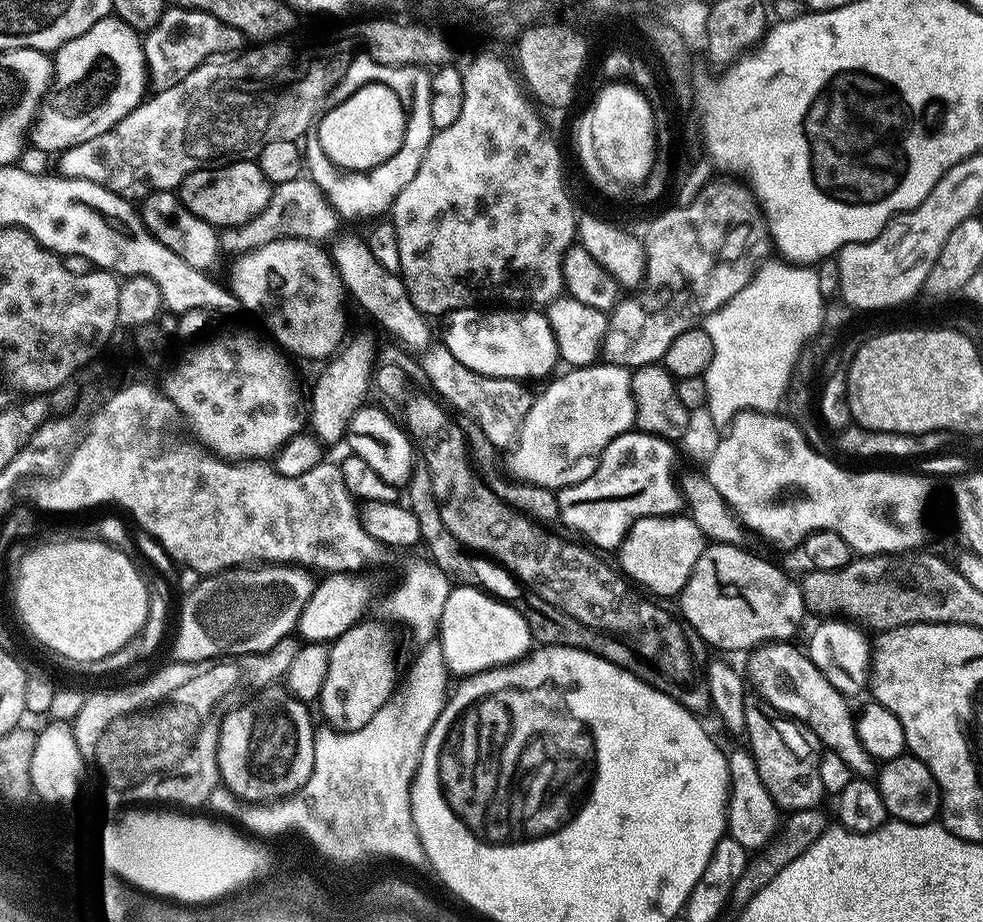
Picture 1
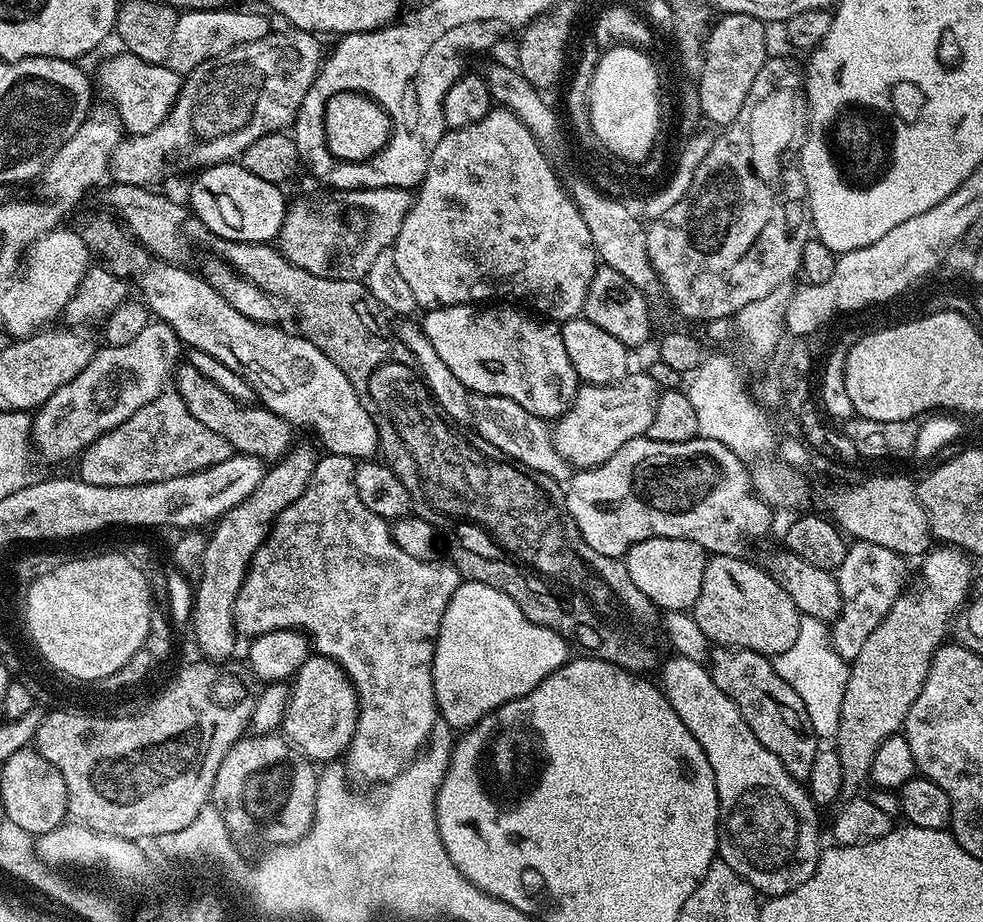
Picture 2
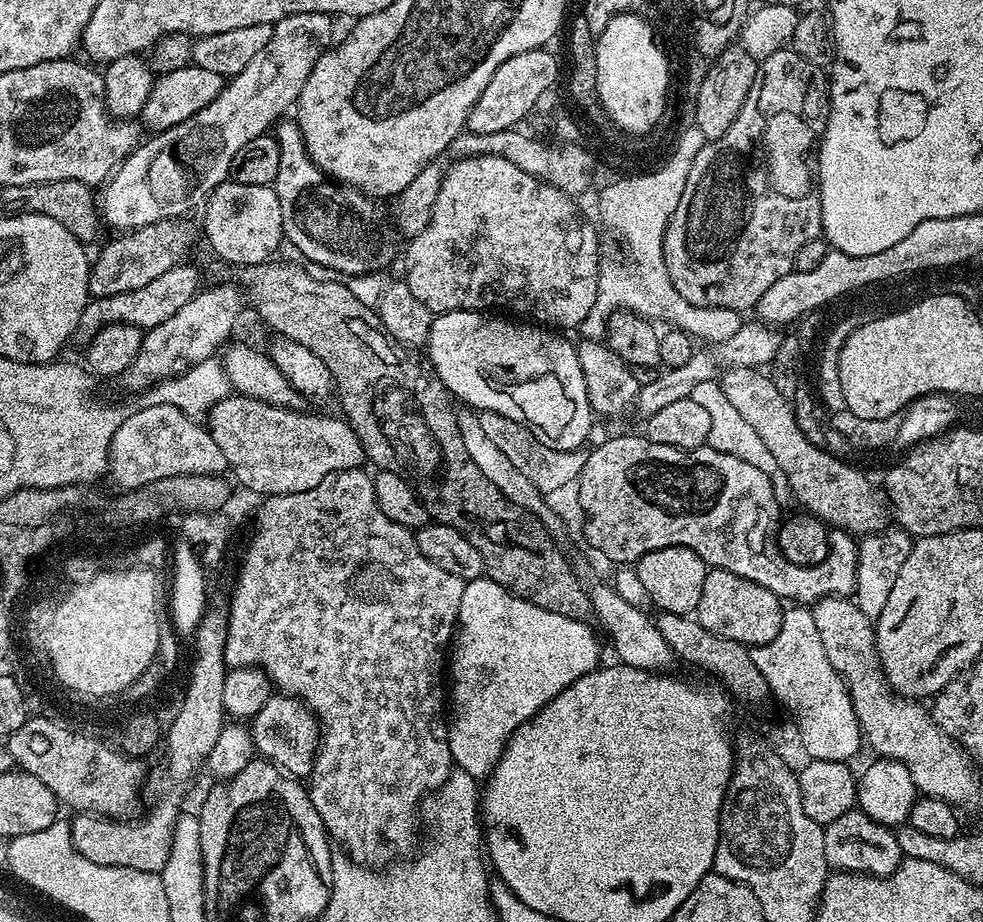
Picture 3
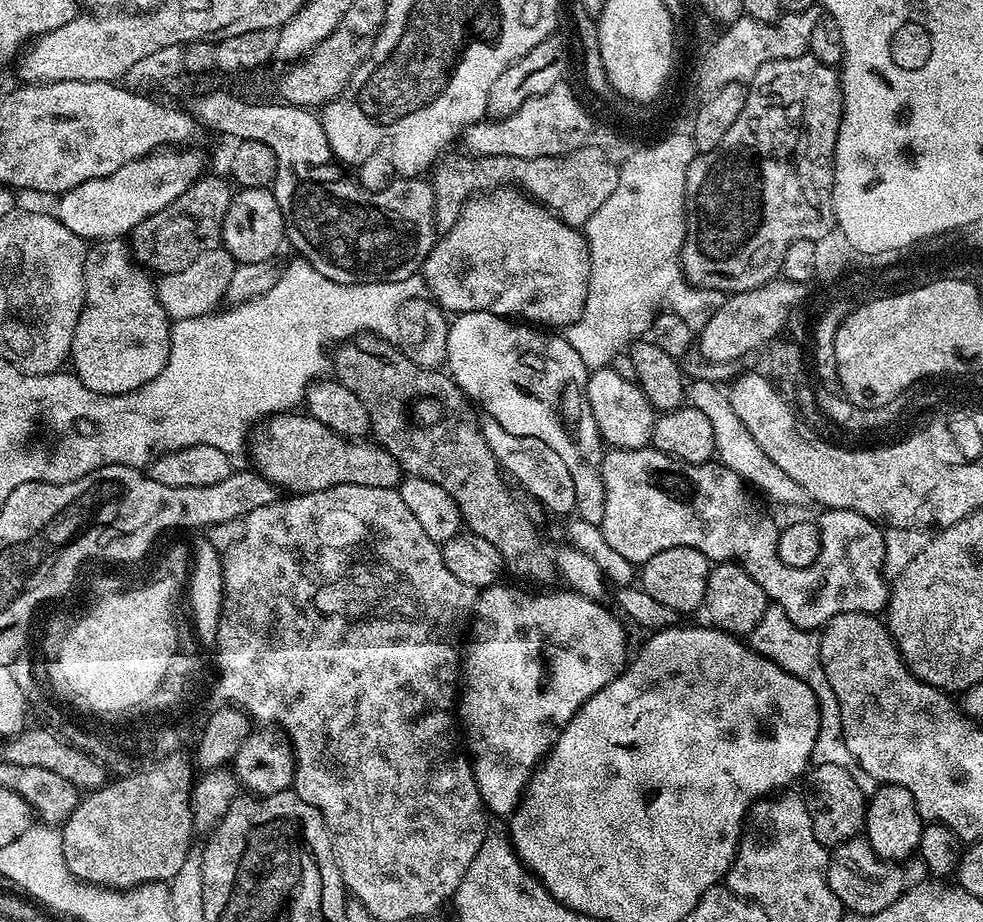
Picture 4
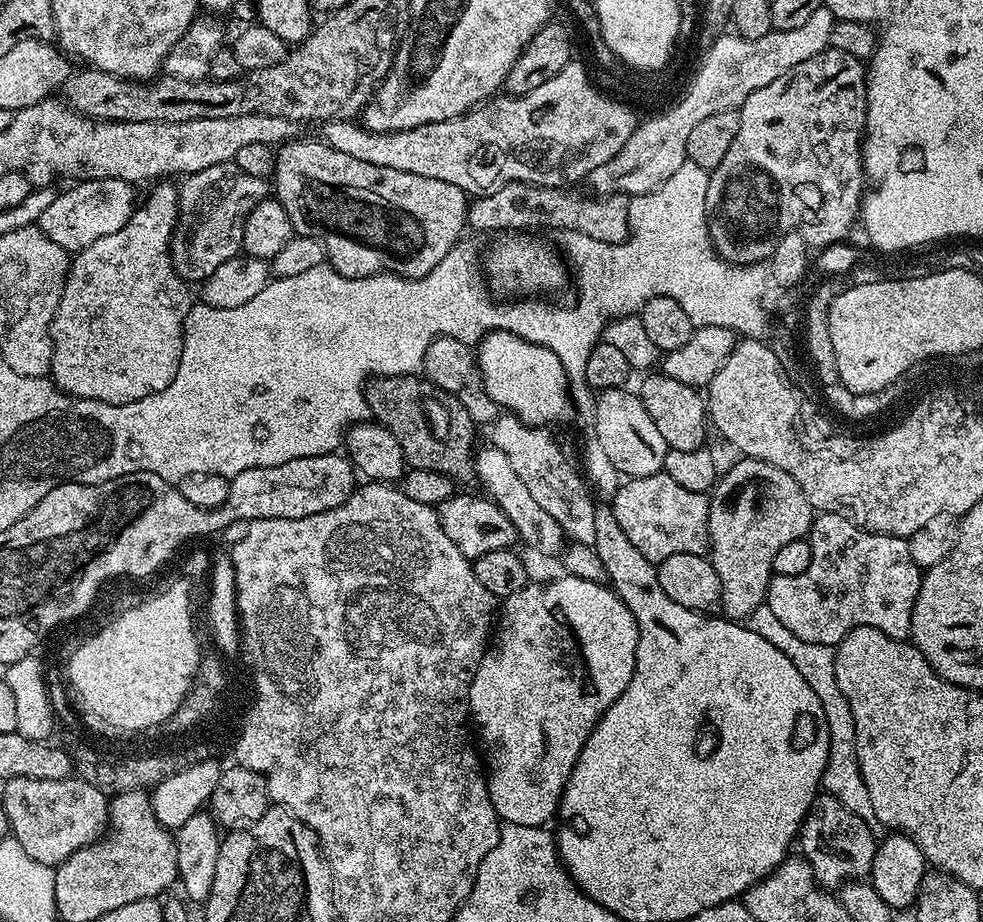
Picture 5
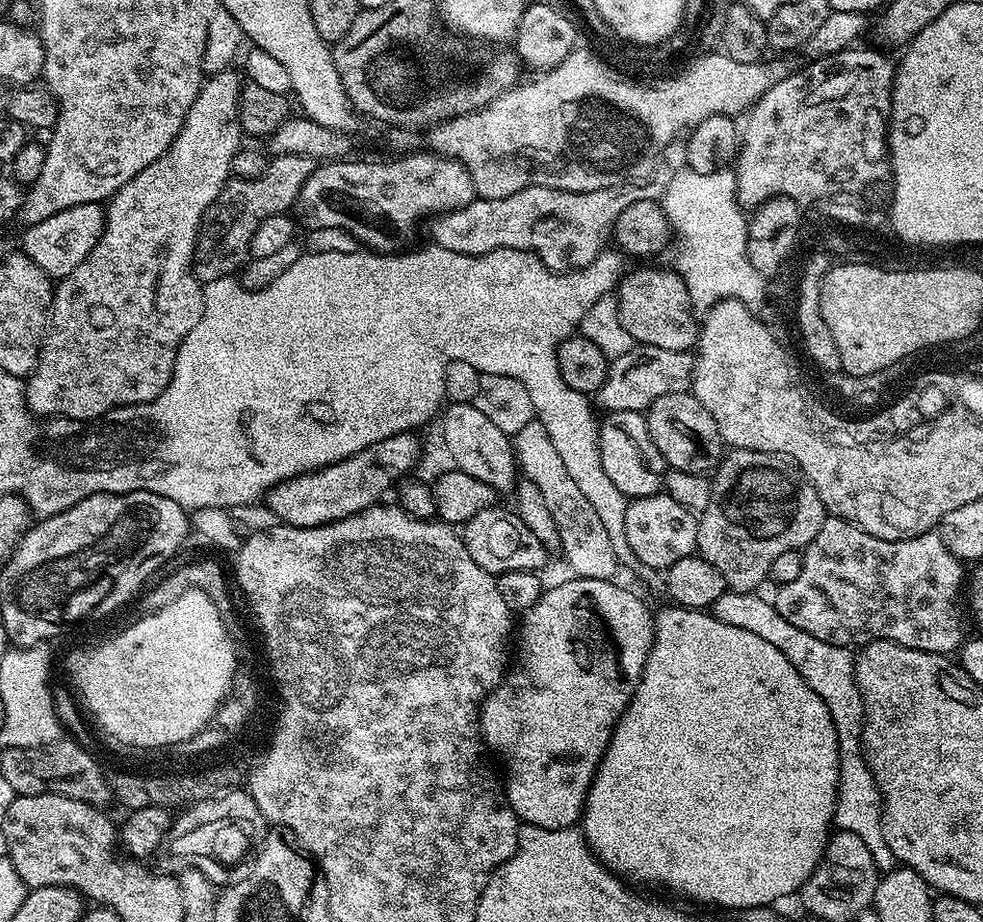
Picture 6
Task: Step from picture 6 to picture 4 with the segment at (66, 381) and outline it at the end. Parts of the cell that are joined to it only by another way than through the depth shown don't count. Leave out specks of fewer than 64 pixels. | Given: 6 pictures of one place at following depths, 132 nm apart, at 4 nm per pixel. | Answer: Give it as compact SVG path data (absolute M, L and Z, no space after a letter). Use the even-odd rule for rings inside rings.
M104 238L93 244L96 245L87 249L84 258L84 309L78 326L74 326L70 368L90 390L103 396L117 396L138 390L162 374L170 358L172 325L156 297L153 277L136 263L129 245L120 238Z

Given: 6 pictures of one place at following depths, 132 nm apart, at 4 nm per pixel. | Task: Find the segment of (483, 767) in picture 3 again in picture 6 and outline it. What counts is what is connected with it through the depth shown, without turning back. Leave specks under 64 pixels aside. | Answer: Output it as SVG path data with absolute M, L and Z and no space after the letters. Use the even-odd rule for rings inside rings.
M571 578L565 584L556 584L552 589L541 591L538 602L529 612L523 613L521 622L518 624L518 636L520 632L520 649L516 652L516 665L507 669L506 675L500 681L497 688L492 689L484 697L480 705L480 735L483 736L485 745L492 748L498 755L504 756L504 768L508 771L502 780L502 787L506 802L514 810L516 819L534 826L542 826L550 830L559 828L571 828L581 819L584 810L584 797L588 794L588 788L592 779L596 777L596 768L600 764L606 746L612 737L612 731L616 729L616 723L626 710L626 706L632 701L632 695L636 693L636 687L640 684L640 675L644 669L646 658L652 649L652 622L653 613L631 592L628 588L616 584L612 580L582 580Z

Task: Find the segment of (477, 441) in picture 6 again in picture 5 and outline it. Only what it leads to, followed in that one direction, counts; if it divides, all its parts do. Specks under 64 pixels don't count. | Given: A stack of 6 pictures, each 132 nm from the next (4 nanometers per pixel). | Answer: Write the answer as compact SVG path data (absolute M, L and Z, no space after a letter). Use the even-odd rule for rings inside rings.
M491 446L477 447L474 452L474 476L477 481L480 479L481 486L485 488L481 489L488 499L499 506L502 514L510 518L510 522L514 522L514 530L521 545L524 543L526 547L533 548L544 556L561 555L566 544L562 526L558 526L558 522L554 522L554 518L550 518L550 514L546 514L546 510L538 506L538 502L534 502L530 490L526 490L522 478L514 474L514 469L510 467L510 462L507 461L506 454L502 454L502 450Z

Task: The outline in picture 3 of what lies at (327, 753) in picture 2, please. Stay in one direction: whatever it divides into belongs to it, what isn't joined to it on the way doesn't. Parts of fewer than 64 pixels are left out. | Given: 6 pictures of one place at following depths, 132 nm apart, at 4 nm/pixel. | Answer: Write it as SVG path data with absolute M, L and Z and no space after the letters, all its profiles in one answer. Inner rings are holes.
M272 694L256 709L250 724L253 749L263 759L277 768L297 778L308 778L312 774L312 764L320 746L321 725L308 711L308 705L294 696Z

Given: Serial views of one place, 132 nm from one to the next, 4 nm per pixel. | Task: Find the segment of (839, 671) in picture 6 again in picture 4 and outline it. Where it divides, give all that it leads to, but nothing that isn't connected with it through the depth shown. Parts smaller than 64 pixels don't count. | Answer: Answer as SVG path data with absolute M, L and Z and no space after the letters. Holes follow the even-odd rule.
M769 603L766 614L762 614L762 622L758 622L758 626L754 626L754 630L748 633L746 643L759 656L765 656L770 662L782 666L782 670L794 674L794 678L806 682L806 686L810 686L810 690L814 690L820 707L820 729L818 738L814 742L811 763L822 766L842 766L842 770L850 770L850 778L854 778L854 782L858 782L858 790L862 790L865 797L872 797L878 785L874 778L870 778L870 774L866 774L866 770L858 767L854 754L850 754L844 741L842 710L838 706L838 698L834 698L834 690L830 690L826 670L820 661L819 635L807 628L794 626L794 622L790 622L786 610L782 610L780 604Z

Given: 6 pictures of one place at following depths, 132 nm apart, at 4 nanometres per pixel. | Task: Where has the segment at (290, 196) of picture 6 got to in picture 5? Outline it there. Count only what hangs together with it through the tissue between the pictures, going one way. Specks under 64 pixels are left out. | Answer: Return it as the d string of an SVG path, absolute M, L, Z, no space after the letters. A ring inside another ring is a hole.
M235 162L206 166L206 170L189 172L179 181L180 214L172 232L172 265L186 282L203 282L230 258L241 255L242 234L246 218L258 202L269 199L268 180L246 174Z

